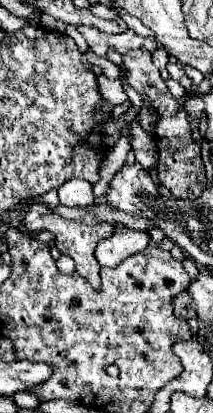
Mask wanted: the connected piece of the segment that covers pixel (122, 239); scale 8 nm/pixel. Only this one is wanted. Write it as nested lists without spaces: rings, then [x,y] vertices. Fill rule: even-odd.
[[[115,227],[115,234],[103,242],[99,242],[95,256],[101,266],[117,266],[125,258],[141,252],[149,246],[151,236],[146,232],[139,232],[129,228]]]

